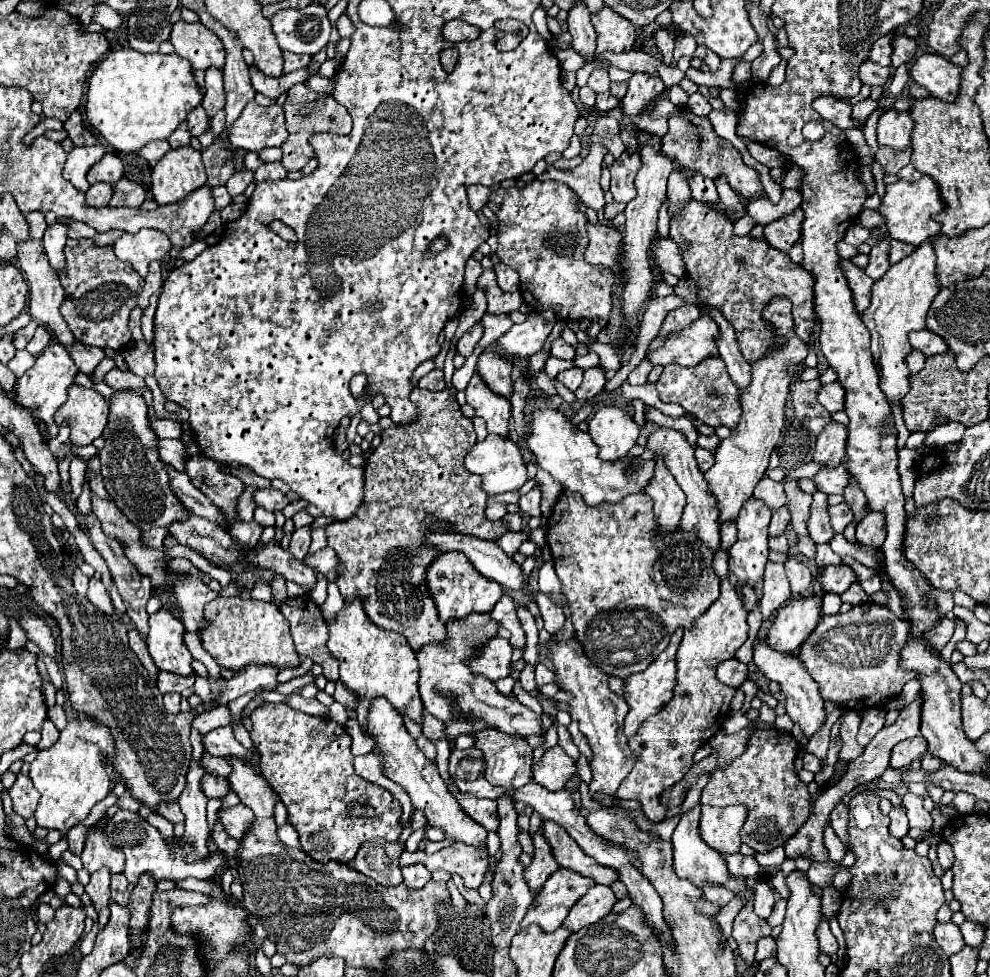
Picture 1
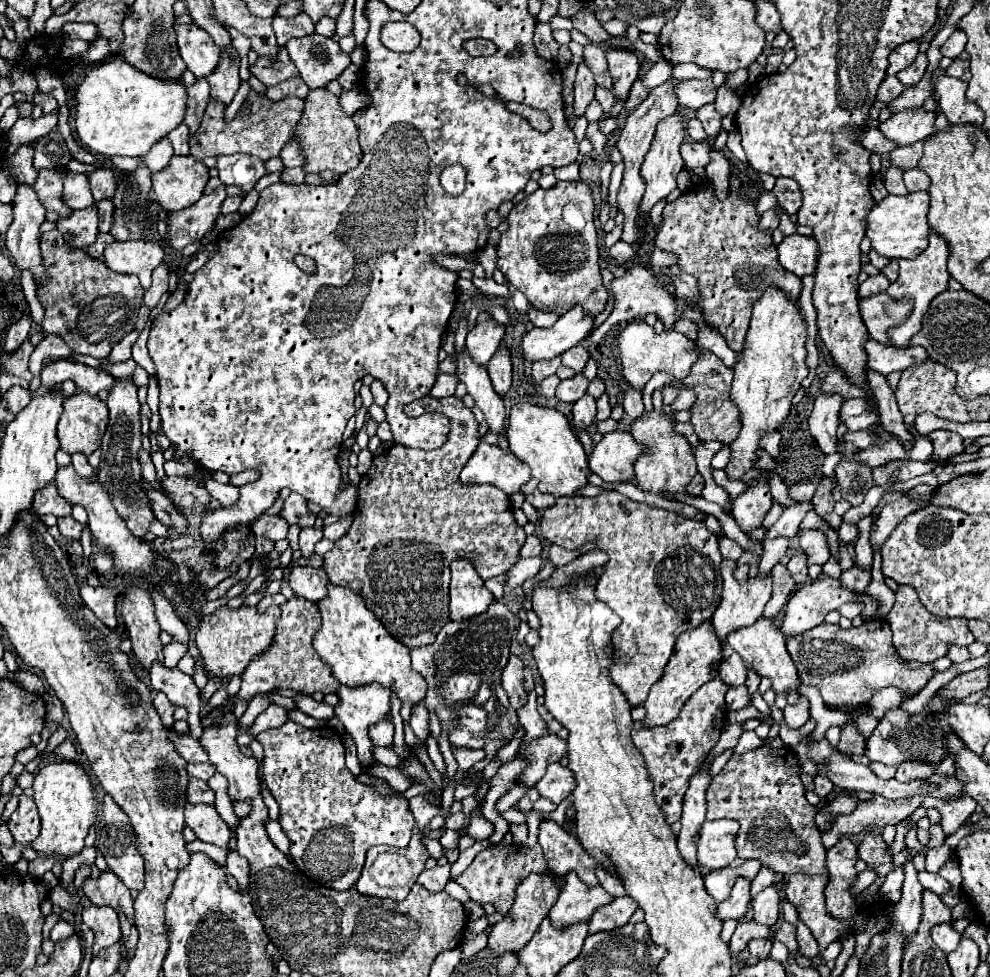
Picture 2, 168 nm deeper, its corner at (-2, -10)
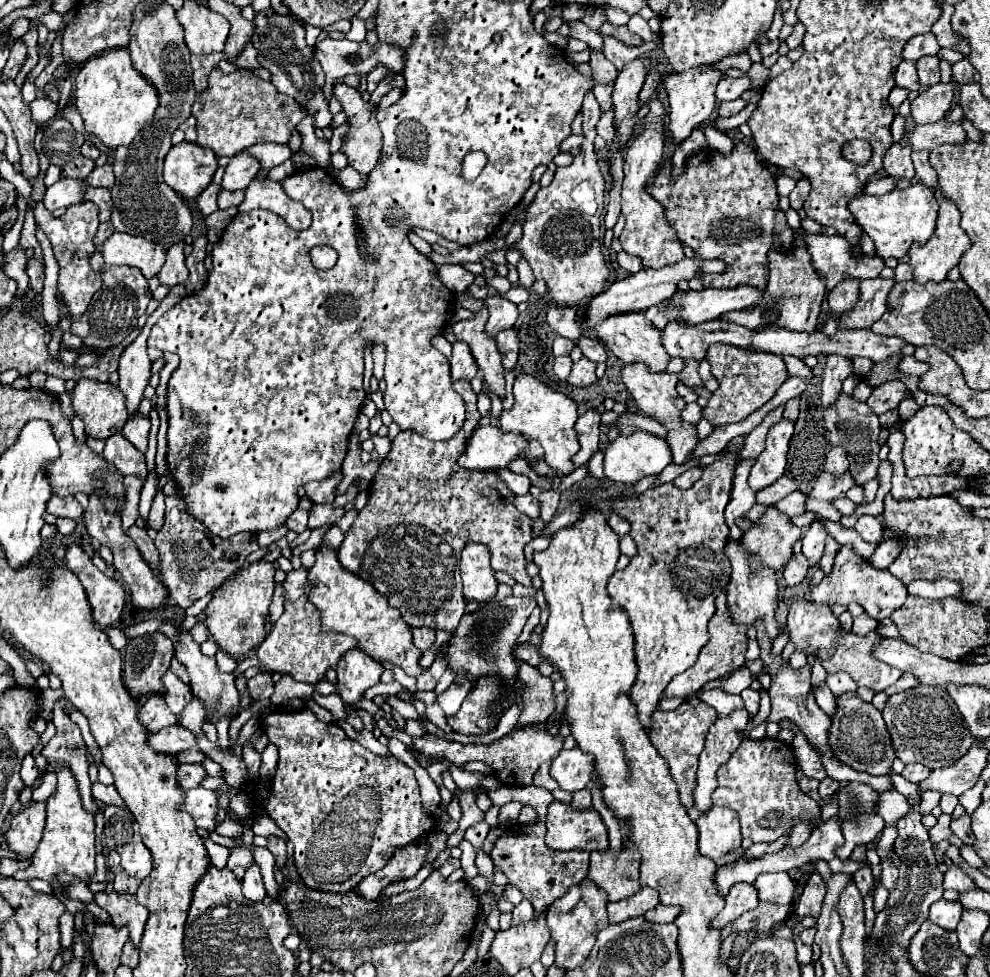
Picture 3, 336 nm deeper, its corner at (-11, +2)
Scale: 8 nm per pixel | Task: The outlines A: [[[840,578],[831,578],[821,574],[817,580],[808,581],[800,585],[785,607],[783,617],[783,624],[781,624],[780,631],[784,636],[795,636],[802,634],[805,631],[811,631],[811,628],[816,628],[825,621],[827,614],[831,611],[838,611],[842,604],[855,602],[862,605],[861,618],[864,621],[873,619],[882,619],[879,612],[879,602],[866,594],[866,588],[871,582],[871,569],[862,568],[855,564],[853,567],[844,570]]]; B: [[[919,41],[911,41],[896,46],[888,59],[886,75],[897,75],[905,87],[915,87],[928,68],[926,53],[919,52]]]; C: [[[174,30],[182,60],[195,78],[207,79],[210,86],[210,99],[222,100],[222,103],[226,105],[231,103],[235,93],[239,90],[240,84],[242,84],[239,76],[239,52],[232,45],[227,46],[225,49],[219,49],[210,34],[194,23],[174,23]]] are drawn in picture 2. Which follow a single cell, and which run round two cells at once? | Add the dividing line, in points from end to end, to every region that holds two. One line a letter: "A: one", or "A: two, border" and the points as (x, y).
A: two, border (840, 578), (840, 582), (844, 586), (849, 587), (853, 591), (864, 593)
B: two, border (919, 52), (908, 66), (895, 74)
C: two, border (222, 49), (214, 69), (206, 77)

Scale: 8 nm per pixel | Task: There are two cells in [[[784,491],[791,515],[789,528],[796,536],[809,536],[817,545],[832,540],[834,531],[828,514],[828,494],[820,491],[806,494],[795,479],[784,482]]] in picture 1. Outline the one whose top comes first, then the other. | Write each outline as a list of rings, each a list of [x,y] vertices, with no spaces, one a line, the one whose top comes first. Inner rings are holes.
[[[787,480],[784,482],[786,494],[786,507],[790,512],[791,521],[789,528],[797,537],[808,536],[807,521],[810,516],[812,495],[806,494],[799,488],[799,480]]]
[[[818,491],[812,495],[807,531],[808,536],[817,545],[832,540],[834,531],[828,514],[828,494]]]

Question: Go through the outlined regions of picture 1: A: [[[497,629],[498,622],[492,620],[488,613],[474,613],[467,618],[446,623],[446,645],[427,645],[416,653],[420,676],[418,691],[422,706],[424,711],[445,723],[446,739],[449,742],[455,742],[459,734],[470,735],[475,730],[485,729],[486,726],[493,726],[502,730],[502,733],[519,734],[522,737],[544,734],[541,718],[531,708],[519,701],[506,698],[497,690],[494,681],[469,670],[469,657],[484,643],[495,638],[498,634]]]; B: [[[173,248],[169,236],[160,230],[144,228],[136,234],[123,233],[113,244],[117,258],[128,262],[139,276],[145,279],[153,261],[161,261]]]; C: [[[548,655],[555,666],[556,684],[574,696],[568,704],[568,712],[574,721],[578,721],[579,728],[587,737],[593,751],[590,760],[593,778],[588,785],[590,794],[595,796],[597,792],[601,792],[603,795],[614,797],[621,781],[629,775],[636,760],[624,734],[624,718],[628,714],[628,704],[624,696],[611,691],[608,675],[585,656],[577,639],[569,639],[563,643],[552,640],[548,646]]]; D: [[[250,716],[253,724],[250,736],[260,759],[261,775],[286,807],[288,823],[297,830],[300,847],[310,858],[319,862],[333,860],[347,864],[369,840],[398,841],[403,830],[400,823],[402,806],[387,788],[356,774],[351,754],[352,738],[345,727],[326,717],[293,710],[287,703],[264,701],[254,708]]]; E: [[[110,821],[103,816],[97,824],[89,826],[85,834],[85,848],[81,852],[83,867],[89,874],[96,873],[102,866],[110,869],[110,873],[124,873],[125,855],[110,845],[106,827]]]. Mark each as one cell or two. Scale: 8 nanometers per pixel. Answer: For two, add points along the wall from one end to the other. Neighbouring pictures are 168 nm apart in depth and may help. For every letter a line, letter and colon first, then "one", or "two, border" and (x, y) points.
A: one
B: one
C: one
D: one
E: one

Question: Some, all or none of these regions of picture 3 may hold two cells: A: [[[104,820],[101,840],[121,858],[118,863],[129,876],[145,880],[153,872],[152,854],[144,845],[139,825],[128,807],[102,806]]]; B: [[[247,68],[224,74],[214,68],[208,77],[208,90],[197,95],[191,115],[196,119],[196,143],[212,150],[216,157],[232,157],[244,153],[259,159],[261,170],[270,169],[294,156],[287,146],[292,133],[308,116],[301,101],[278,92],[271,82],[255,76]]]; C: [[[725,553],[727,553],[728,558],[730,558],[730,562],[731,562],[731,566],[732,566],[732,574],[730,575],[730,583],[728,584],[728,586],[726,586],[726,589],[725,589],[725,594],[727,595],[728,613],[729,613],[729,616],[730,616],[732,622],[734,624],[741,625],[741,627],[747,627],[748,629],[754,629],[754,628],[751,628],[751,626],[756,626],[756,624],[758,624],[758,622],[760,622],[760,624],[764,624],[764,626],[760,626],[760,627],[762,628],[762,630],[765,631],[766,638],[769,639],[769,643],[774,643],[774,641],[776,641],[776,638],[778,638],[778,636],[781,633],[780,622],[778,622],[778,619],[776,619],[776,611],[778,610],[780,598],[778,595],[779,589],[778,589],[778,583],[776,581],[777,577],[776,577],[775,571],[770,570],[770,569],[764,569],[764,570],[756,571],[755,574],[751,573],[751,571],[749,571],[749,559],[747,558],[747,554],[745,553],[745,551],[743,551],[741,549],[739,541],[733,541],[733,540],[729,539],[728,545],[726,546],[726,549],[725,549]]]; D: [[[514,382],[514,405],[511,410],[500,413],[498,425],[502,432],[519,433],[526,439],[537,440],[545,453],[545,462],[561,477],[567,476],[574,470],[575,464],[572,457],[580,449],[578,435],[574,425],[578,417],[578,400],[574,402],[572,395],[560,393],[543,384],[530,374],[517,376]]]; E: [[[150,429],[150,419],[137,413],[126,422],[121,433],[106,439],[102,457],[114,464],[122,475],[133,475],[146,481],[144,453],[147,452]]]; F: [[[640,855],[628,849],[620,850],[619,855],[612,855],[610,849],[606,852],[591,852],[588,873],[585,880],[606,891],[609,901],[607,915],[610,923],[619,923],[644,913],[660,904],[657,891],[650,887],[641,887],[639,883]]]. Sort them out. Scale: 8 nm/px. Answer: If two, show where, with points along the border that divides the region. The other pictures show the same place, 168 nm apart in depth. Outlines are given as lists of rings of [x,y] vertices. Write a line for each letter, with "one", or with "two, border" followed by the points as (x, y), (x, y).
A: one
B: two, border (286, 144), (258, 142), (248, 146), (243, 152)
C: one
D: one
E: two, border (121, 433), (132, 443), (143, 453)
F: two, border (641, 888), (627, 897), (609, 902)

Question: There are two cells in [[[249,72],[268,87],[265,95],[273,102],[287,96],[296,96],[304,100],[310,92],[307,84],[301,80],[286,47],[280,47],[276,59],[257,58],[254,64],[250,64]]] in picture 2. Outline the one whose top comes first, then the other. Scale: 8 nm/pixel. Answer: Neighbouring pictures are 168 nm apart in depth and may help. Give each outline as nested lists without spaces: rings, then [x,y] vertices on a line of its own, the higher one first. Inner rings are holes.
[[[280,47],[276,59],[257,58],[250,64],[249,72],[265,86],[276,86],[279,82],[300,76],[295,63],[288,55],[286,47]]]
[[[300,76],[290,78],[288,80],[284,80],[283,82],[279,82],[276,86],[268,86],[266,96],[273,100],[273,102],[277,100],[282,100],[283,98],[287,98],[287,96],[296,96],[301,98],[301,100],[305,99],[310,92],[309,87],[303,80],[301,80]]]

